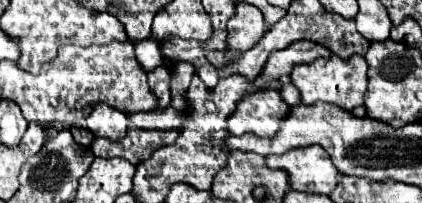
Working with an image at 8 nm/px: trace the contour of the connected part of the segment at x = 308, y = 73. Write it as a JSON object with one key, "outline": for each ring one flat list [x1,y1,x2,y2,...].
{"outline":[[333,54,330,58,318,58,314,63,308,63,308,65,306,63,296,65,290,73,290,81,300,91,304,105,312,105,316,101,326,101,326,103,334,103,334,105,342,107,344,111,352,111,354,107,364,103,364,93,368,87,366,71,368,71,368,63,364,56,353,55,350,61,342,61]]}

